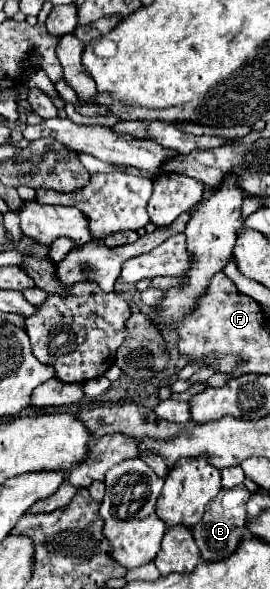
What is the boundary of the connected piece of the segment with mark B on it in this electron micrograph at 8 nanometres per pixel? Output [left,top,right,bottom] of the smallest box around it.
[192,486,250,562]

